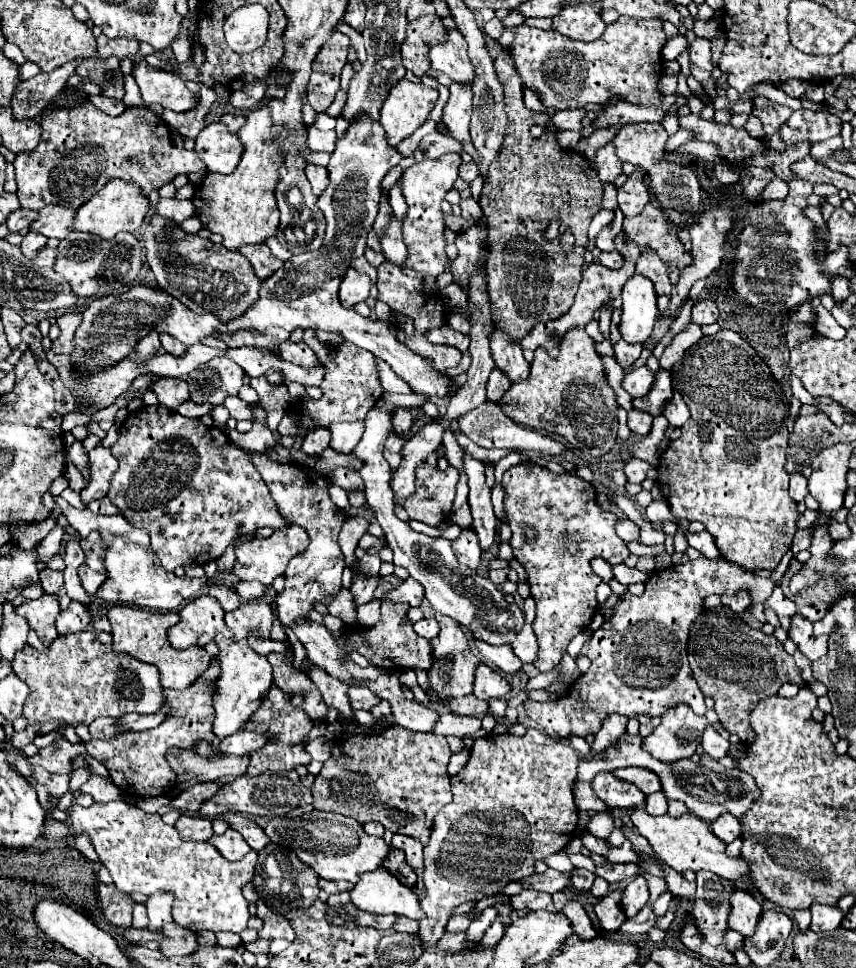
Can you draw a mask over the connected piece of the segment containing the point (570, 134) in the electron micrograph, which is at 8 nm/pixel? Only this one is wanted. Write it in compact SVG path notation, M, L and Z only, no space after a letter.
M559 129L557 131L557 141L559 141L559 145L563 149L573 149L579 139L581 139L581 135L575 133L575 131L565 131L565 129Z

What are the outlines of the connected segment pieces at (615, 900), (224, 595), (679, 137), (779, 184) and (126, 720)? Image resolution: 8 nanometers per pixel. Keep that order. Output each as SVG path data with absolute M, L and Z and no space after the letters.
M623 889L611 891L607 897L603 897L595 905L595 913L599 917L599 927L605 931L617 931L627 917L623 917L623 909L619 907L619 895L623 895Z
M213 583L213 585L209 585L209 595L215 597L225 611L233 611L239 605L235 589L229 587L229 585L217 585L217 583Z
M677 131L675 135L669 137L669 140L666 143L666 151L668 153L672 153L675 150L678 151L678 149L688 141L690 141L693 138L693 133L687 133L687 131Z
M775 177L773 181L769 181L767 183L767 187L763 189L763 199L785 199L787 197L787 193L789 193L789 187L787 187L787 183L783 181L783 179L779 179L779 177Z
M159 711L155 715L123 715L117 719L117 725L123 725L125 729L153 729L159 725L159 721L163 721L163 715L165 711Z

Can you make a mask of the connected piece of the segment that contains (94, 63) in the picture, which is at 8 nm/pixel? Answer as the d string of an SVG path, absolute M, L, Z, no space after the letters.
M87 59L79 69L77 75L85 81L91 81L101 87L101 95L113 99L123 99L125 95L125 81L123 71L119 67L119 59Z

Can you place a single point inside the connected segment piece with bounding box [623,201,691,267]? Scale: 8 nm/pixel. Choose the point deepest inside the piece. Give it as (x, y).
(649, 229)

